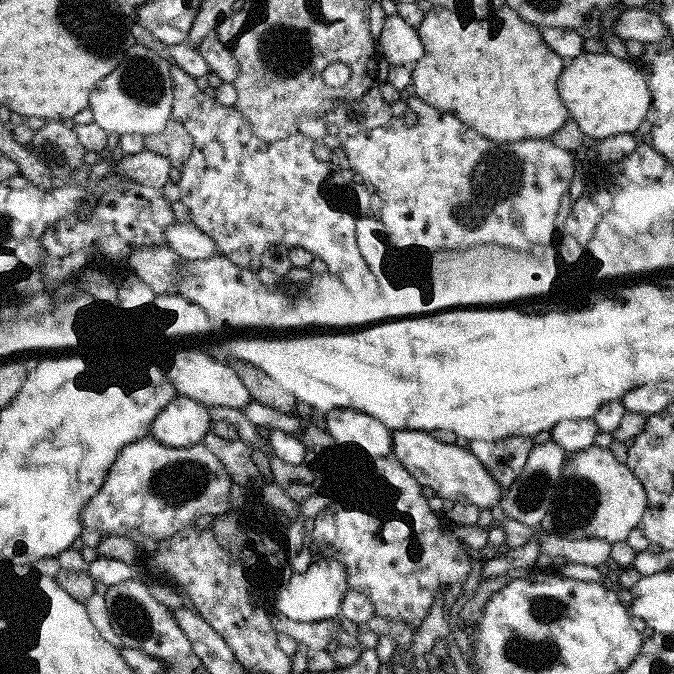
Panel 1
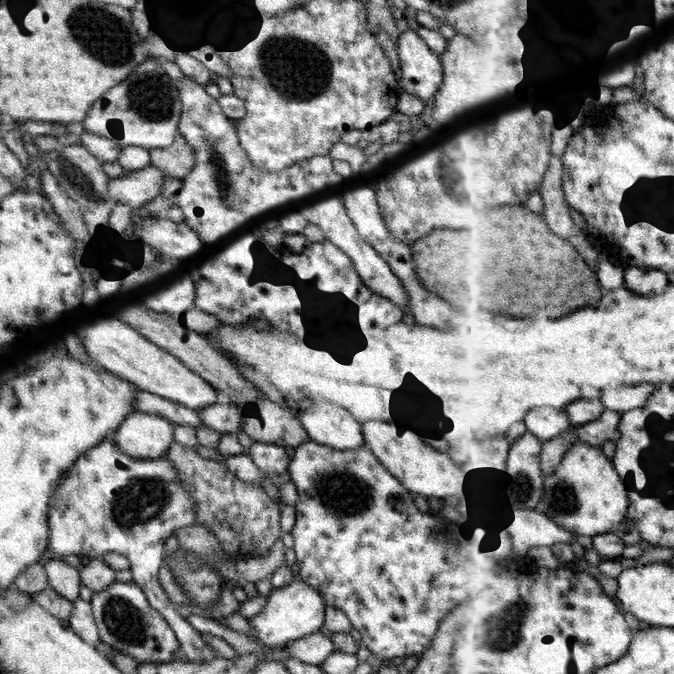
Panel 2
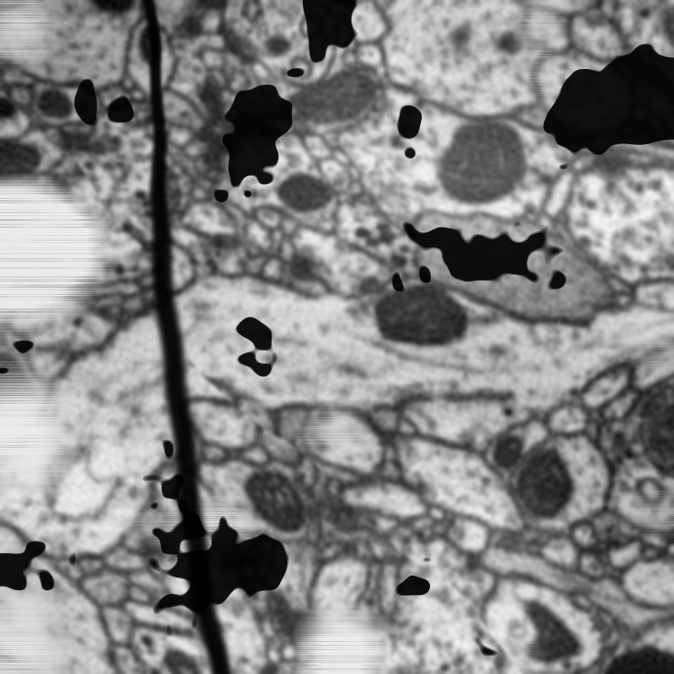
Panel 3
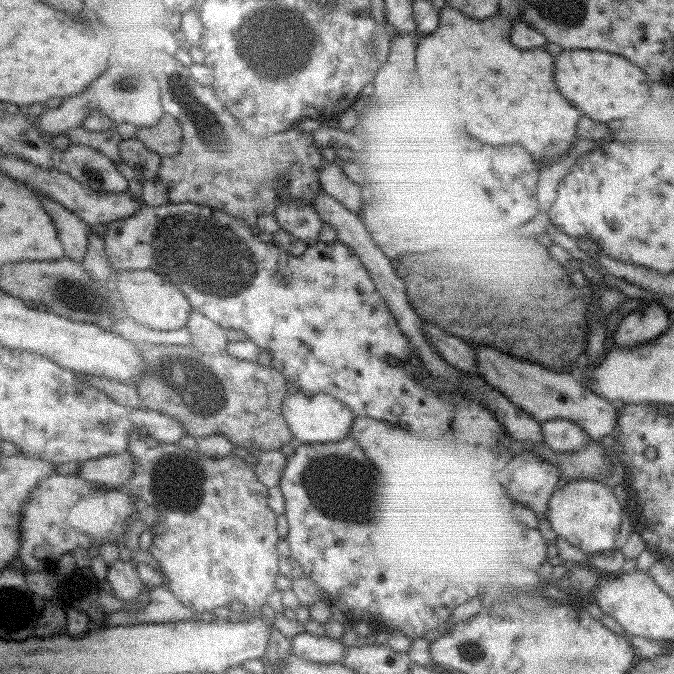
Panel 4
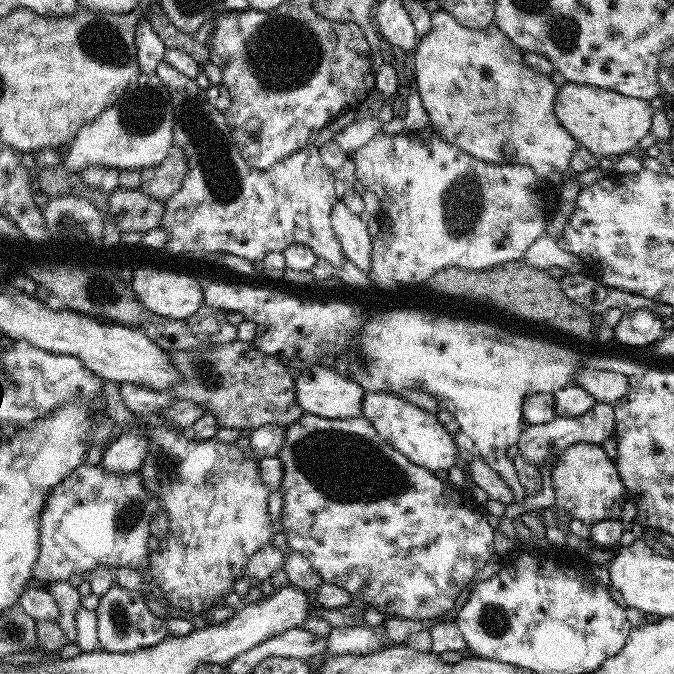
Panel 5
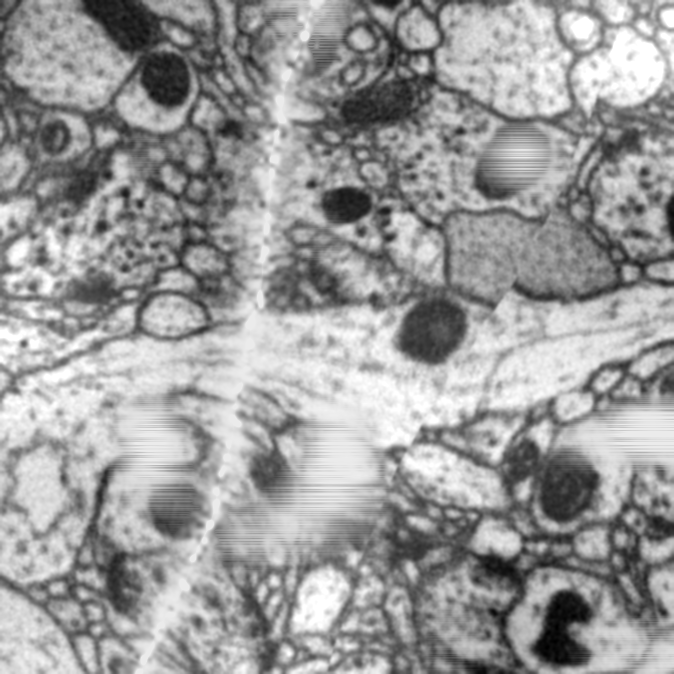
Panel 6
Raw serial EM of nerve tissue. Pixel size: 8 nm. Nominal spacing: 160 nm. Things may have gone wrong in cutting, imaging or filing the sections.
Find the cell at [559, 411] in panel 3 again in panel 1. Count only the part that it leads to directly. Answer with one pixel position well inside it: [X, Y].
[571, 436]

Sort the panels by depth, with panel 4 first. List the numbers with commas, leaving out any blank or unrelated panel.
4, 5, 2, 1, 6, 3

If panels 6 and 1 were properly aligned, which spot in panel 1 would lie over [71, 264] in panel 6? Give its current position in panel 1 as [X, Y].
[81, 255]

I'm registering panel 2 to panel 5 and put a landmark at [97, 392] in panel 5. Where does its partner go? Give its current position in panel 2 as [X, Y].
[86, 377]

